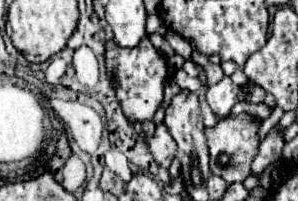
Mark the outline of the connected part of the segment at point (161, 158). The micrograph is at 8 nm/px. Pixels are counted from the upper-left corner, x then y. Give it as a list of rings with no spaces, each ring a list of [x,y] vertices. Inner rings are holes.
[[[156,125],[156,131],[154,135],[148,139],[148,147],[154,155],[154,159],[164,165],[164,167],[170,167],[174,155],[176,155],[176,145],[174,145],[174,139],[170,137],[166,125]]]

